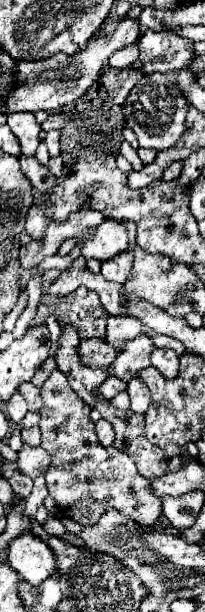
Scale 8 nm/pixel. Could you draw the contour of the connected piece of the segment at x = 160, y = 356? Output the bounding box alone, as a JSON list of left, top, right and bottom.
[152,349,178,379]

